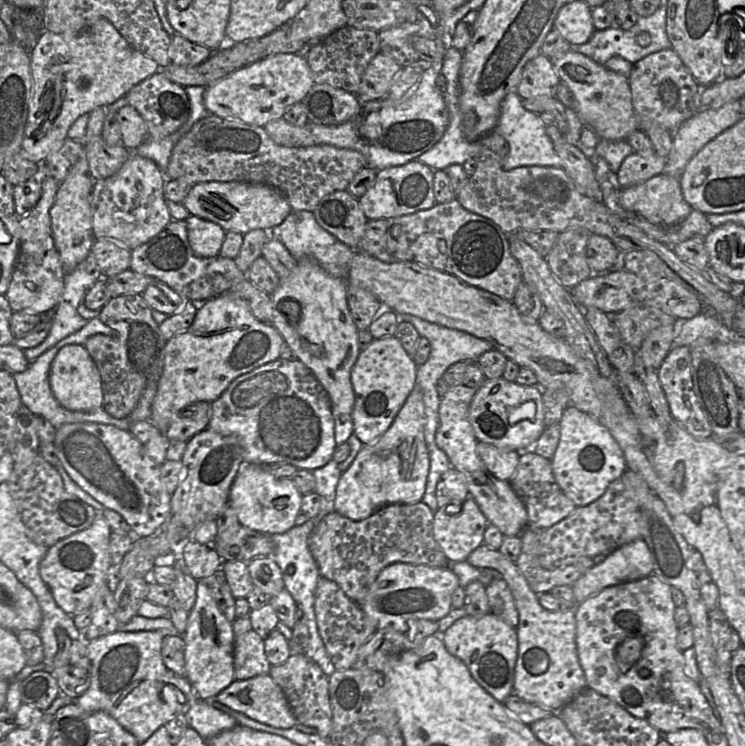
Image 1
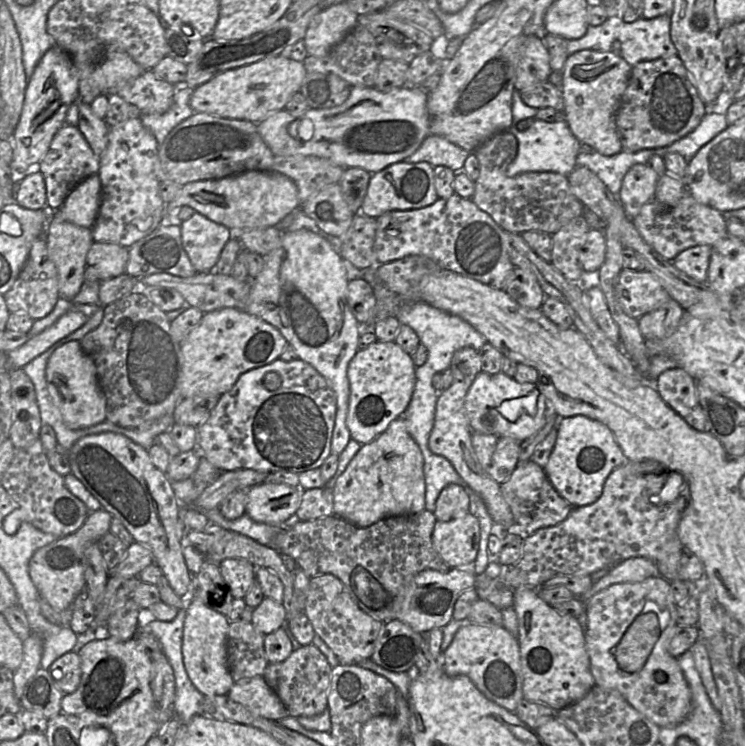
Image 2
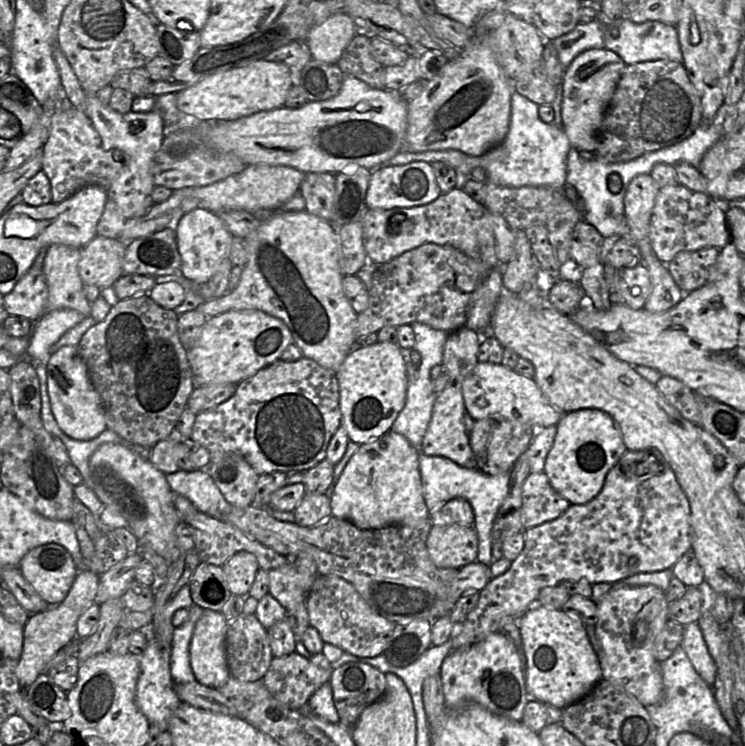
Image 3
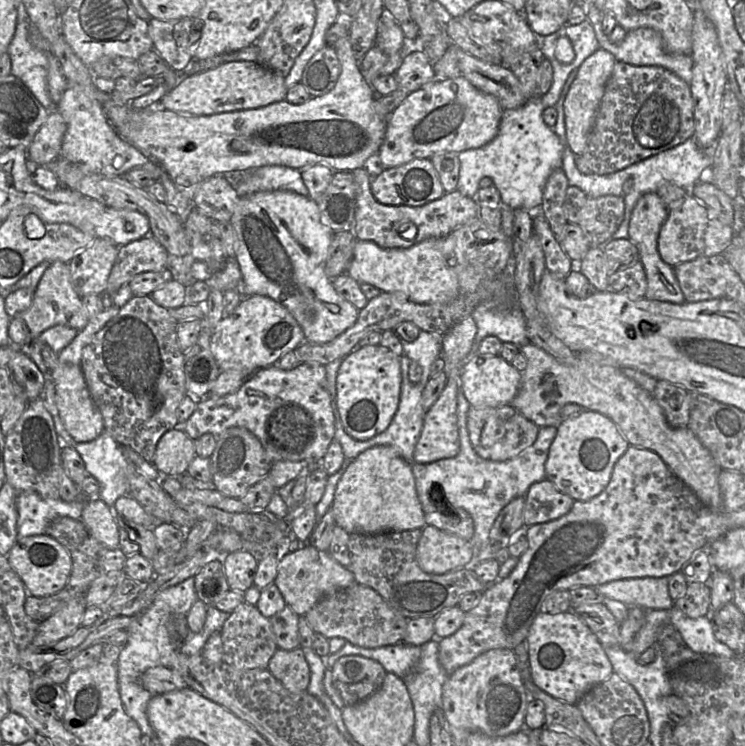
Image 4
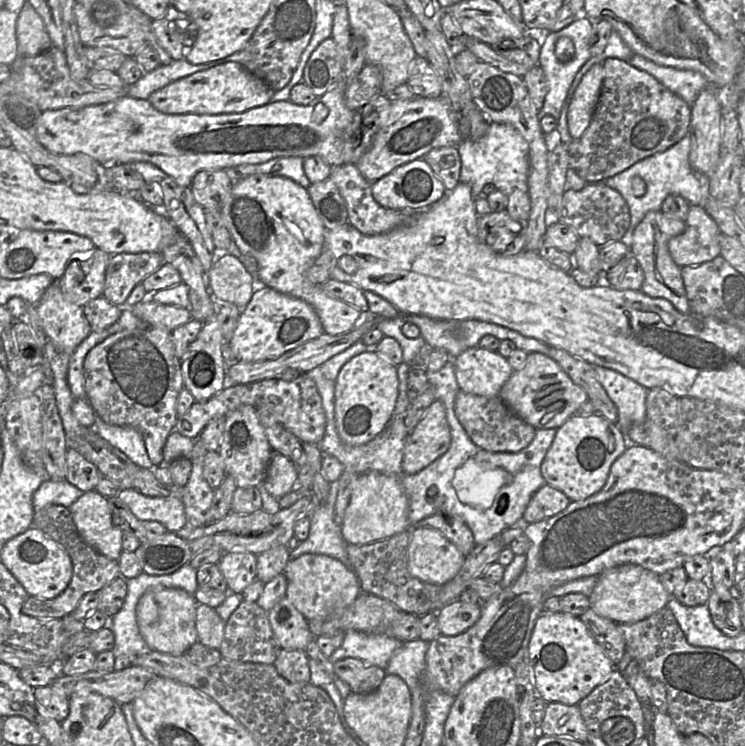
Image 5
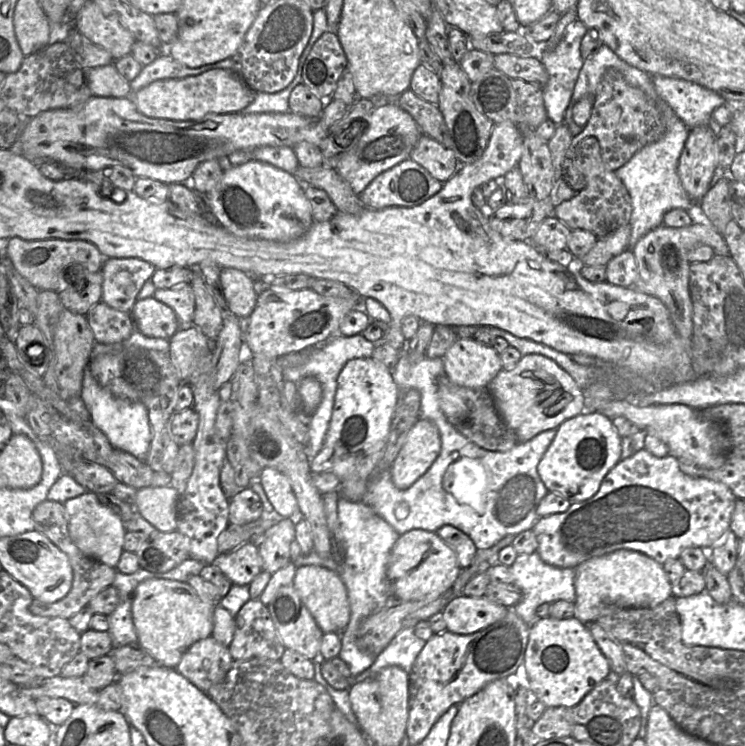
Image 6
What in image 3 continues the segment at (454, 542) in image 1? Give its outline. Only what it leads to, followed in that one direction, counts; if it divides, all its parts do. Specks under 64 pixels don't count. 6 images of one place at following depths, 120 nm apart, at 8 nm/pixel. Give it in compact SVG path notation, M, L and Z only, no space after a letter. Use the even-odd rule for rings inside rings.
M432 525L426 546L435 566L462 568L477 560L478 536L474 526Z

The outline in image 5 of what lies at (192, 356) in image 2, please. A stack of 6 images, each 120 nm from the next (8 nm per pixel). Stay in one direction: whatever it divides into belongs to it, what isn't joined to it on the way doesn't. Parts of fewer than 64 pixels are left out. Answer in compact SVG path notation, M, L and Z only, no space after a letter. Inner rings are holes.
M265 286L253 292L249 303L241 309L230 347L237 362L272 360L323 333L320 319L311 305Z

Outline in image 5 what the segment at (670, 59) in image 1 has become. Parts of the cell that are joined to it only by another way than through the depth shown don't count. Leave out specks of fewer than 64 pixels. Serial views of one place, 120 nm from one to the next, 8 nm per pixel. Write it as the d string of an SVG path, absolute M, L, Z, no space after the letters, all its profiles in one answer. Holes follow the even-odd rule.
M618 58L606 59L603 68L604 79L591 123L580 138L567 146L569 167L588 184L600 183L640 160L667 150L689 134L690 130L691 106L652 75Z

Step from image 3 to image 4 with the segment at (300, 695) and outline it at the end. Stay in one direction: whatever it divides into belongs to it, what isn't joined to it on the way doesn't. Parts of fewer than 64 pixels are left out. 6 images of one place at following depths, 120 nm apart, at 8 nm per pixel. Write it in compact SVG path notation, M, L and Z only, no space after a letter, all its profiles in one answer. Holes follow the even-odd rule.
M301 647L294 650L278 648L268 670L288 691L295 694L307 691L311 675Z

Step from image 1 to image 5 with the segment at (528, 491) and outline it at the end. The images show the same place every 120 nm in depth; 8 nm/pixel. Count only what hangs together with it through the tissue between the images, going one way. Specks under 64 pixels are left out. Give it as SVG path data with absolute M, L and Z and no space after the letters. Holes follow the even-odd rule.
M545 483L533 494L524 512L522 523L529 524L552 517L563 511L570 502L562 491Z

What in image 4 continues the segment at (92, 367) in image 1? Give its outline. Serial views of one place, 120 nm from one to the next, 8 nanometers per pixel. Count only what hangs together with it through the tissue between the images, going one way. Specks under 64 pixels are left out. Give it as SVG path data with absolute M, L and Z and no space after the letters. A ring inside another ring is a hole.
M48 345L42 348L42 357L56 388L56 403L67 432L76 442L90 442L105 431L103 416L89 392L81 365L64 364Z

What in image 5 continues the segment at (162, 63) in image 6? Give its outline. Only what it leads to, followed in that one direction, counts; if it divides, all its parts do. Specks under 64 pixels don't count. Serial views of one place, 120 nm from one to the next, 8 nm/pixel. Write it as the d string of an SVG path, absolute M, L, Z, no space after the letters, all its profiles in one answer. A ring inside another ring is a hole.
M239 52L225 58L204 64L191 64L186 59L173 60L169 65L160 65L151 72L145 72L134 84L127 87L127 94L136 99L148 100L150 95L166 85L187 77L195 72L207 70L226 62L239 62Z

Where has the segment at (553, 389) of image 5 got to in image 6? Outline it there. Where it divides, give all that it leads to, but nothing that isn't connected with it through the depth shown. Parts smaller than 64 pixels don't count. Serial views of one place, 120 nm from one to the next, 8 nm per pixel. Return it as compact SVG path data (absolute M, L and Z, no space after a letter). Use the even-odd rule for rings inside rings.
M526 354L512 369L502 369L487 386L504 423L525 442L542 431L556 429L563 421L584 412L583 390L555 361L541 354Z

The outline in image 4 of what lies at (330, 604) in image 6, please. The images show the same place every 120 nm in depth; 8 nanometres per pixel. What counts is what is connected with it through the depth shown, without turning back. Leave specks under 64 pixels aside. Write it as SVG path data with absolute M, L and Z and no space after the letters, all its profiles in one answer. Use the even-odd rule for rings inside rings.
M303 543L293 552L283 552L277 566L274 583L281 592L286 606L297 615L305 615L322 597L356 583L353 573L338 563L328 551L320 551Z

